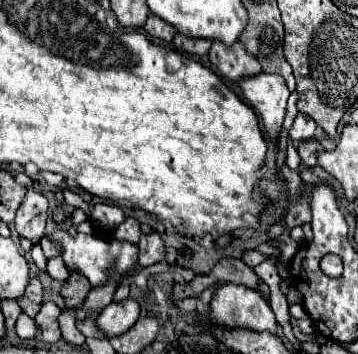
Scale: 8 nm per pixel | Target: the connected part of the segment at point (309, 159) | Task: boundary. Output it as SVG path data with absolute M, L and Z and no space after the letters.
M316 139L298 143L298 155L300 155L302 163L308 165L308 167L314 167L314 165L316 165L316 153L318 153L318 151L322 151L322 145L320 145Z

